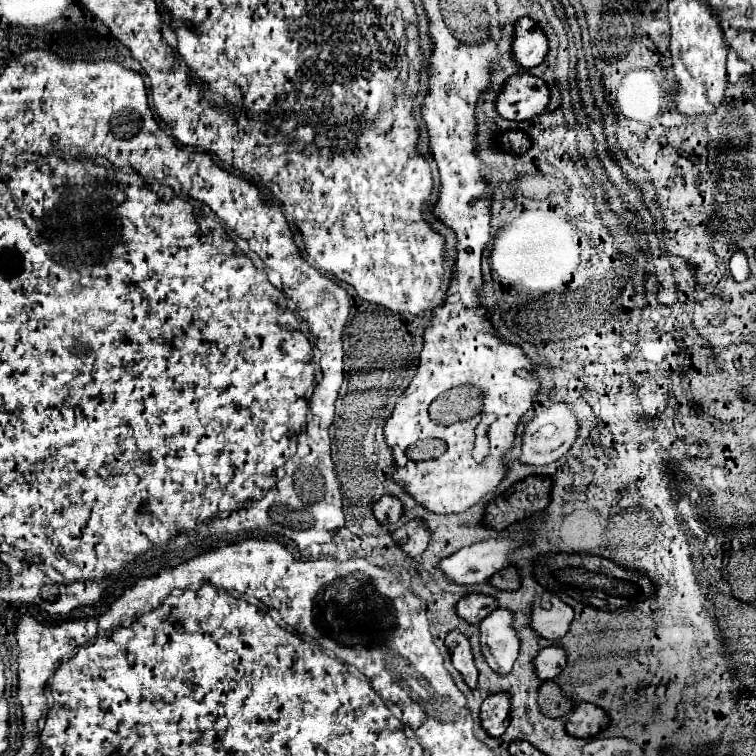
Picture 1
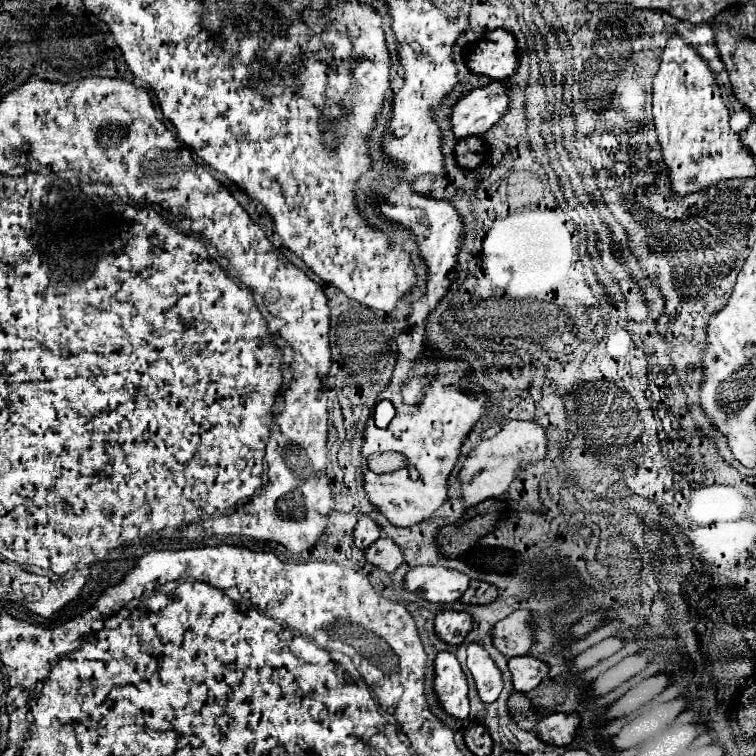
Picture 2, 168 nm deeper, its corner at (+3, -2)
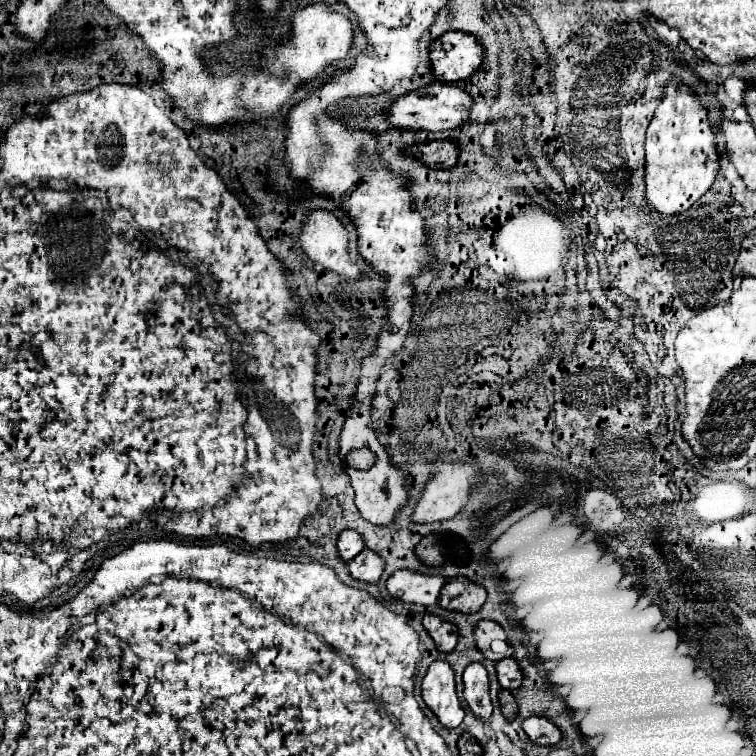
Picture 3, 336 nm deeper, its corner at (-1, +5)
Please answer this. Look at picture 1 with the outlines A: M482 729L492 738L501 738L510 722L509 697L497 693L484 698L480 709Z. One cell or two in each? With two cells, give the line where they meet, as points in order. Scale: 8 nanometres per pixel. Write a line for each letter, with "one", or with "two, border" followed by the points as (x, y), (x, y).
A: one

